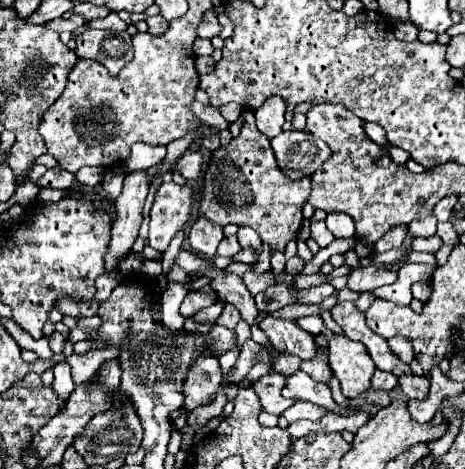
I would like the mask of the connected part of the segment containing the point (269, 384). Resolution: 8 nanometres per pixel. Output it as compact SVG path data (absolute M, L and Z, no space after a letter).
M272 372L272 374L266 374L252 382L252 390L256 392L256 396L262 404L262 410L272 412L272 414L282 414L286 408L290 408L296 402L296 400L284 400L280 396L280 388L282 388L284 380L286 380L286 376Z

